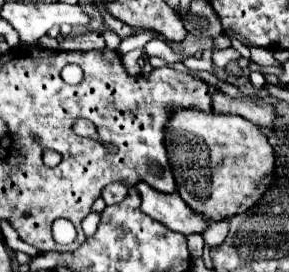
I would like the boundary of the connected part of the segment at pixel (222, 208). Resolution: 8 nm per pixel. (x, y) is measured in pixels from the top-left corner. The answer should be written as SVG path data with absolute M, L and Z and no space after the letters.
M177 109L165 127L165 149L181 199L207 219L225 219L255 205L255 187L271 179L273 149L267 135L239 115Z

